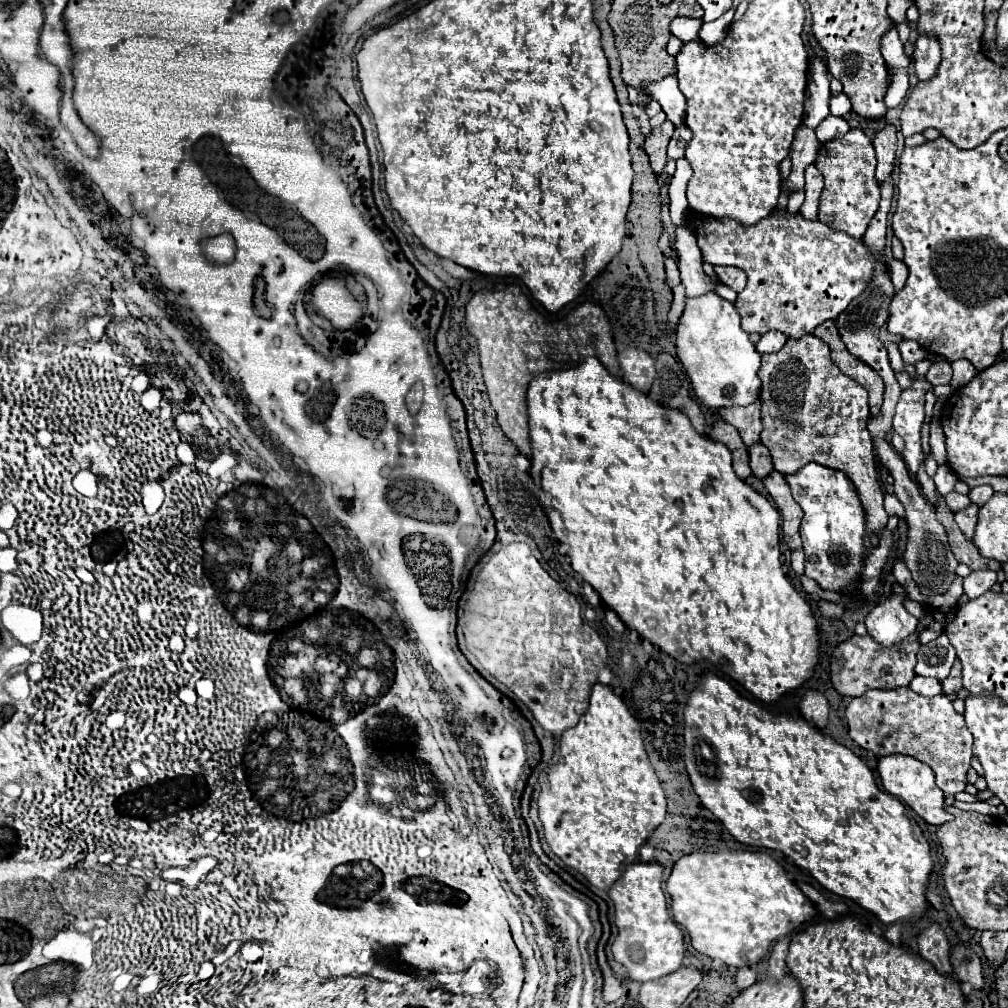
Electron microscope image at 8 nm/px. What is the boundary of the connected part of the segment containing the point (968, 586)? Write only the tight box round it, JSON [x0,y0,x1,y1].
[963,570,996,598]

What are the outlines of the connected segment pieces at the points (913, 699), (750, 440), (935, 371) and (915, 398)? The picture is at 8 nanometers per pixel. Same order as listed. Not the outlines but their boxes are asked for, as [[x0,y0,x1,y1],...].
[[846,686,972,794],[720,404,762,448],[926,360,952,386],[894,380,926,476]]

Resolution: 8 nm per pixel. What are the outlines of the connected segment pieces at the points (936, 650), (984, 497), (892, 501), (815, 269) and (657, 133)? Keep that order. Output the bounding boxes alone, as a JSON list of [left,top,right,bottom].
[[916,634,956,680],[968,486,994,506],[884,492,904,516],[690,212,874,338],[644,120,674,174]]

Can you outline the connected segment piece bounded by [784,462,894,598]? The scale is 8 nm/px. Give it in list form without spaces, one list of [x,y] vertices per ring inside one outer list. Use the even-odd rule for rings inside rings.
[[[808,462],[796,474],[784,474],[794,500],[804,510],[802,518],[802,542],[806,554],[806,576],[816,580],[822,590],[842,592],[844,588],[854,588],[862,596],[872,598],[882,584],[882,574],[894,552],[894,534],[884,528],[878,546],[866,552],[866,512],[862,508],[860,496],[854,482],[840,470],[824,468],[822,464]]]

